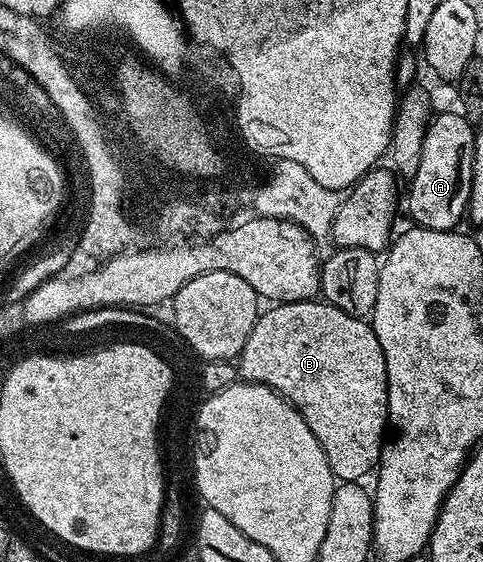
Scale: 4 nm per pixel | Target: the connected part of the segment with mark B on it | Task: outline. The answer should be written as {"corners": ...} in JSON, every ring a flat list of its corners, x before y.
{"corners":[[317,298,304,299,302,302,279,302,271,306,271,311,263,310,254,323,252,333,248,333,248,341,244,341,242,352,236,359,237,370,241,378,248,383,261,383,264,387,271,387,277,391,295,411,298,416,312,429,312,437,320,445,320,449,326,454,326,460,330,462,330,471,335,480,344,483,357,483,365,480,365,475,375,470,378,459,382,456,382,445,388,434,388,373,384,365,384,349,380,349,380,341,376,341,376,333,373,326,365,318,349,315,342,309,338,309,325,301]]}

